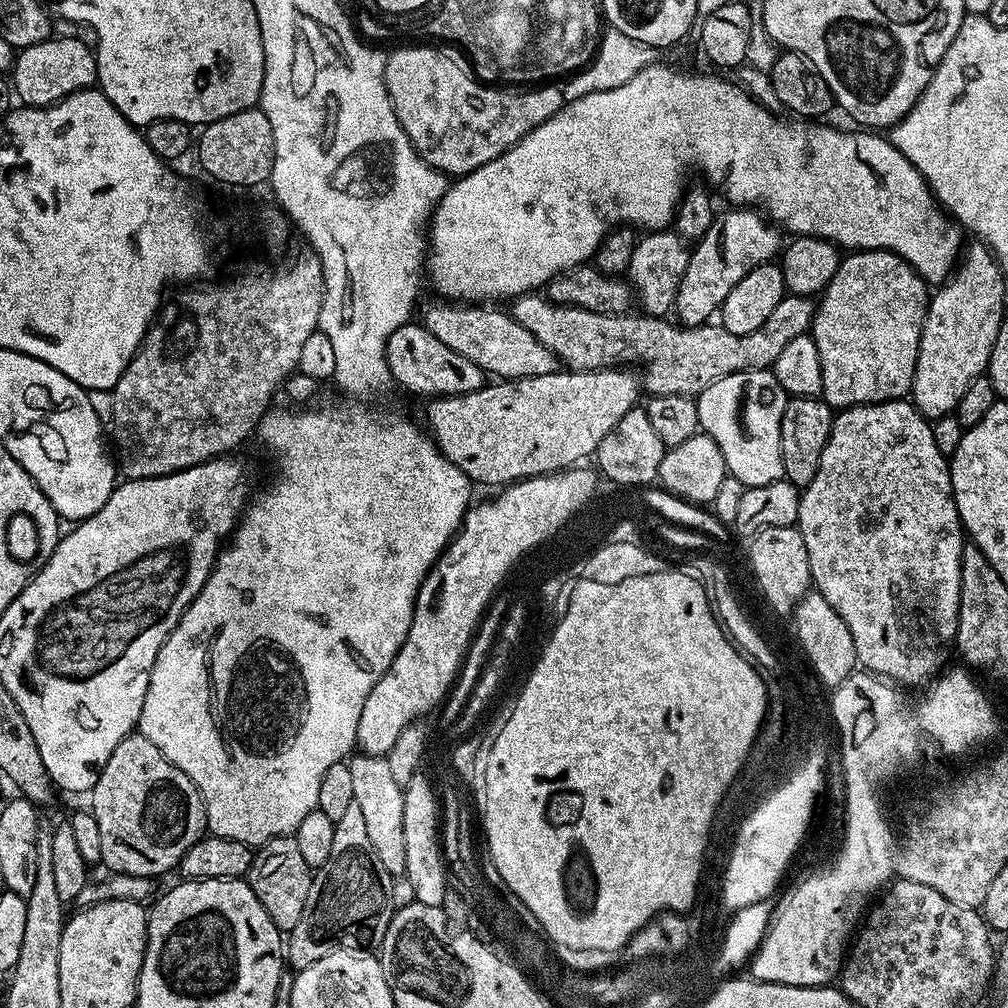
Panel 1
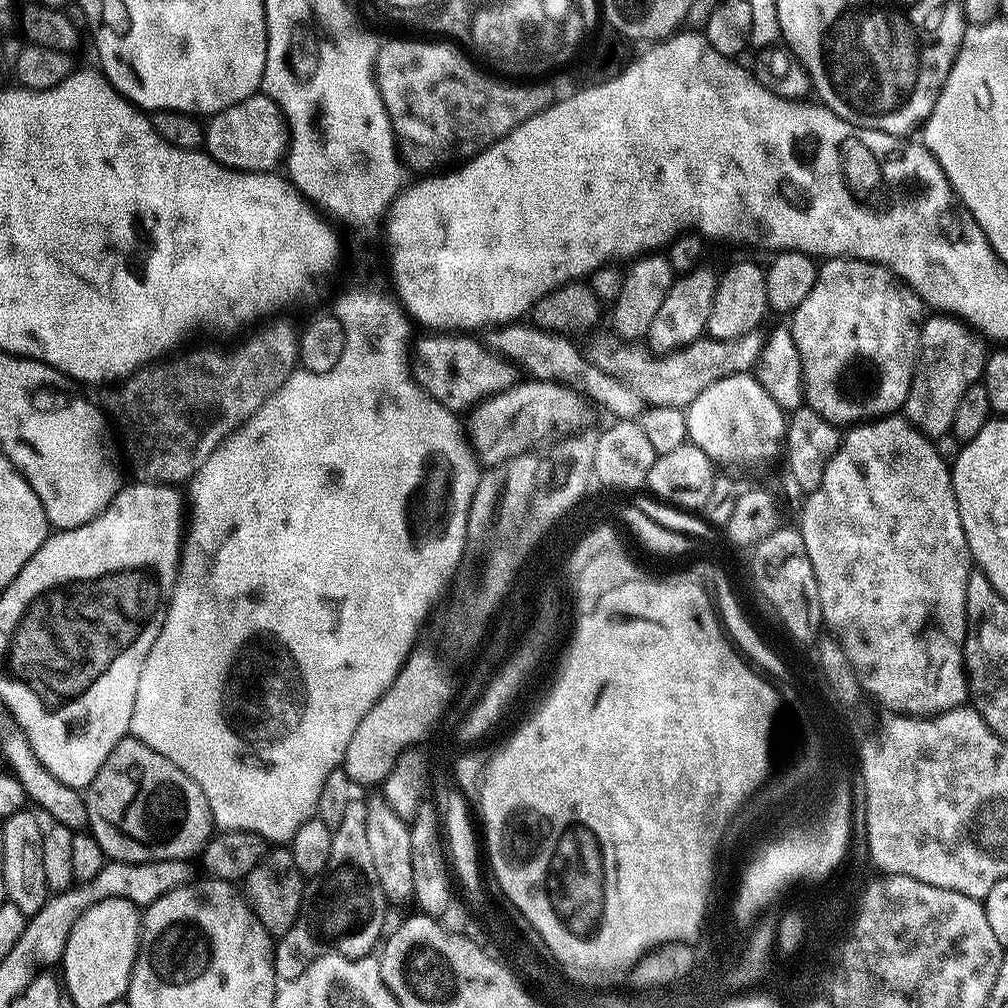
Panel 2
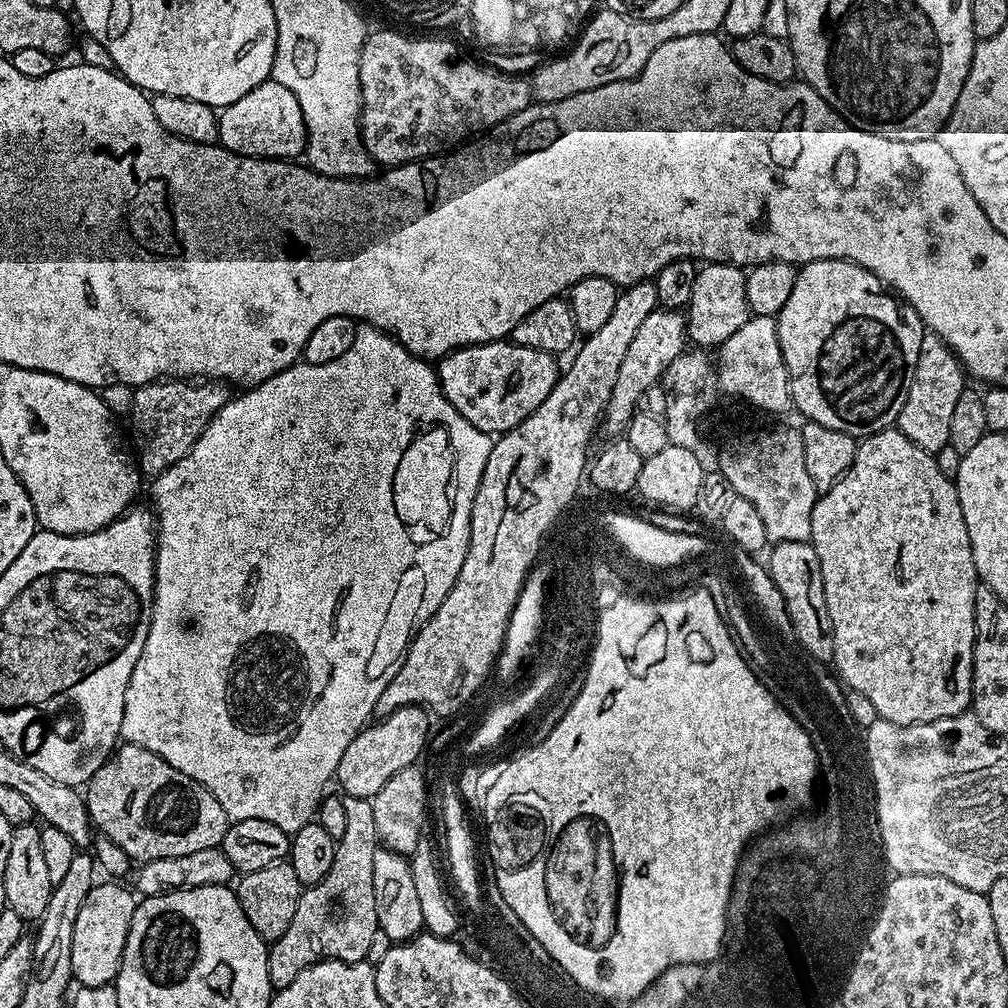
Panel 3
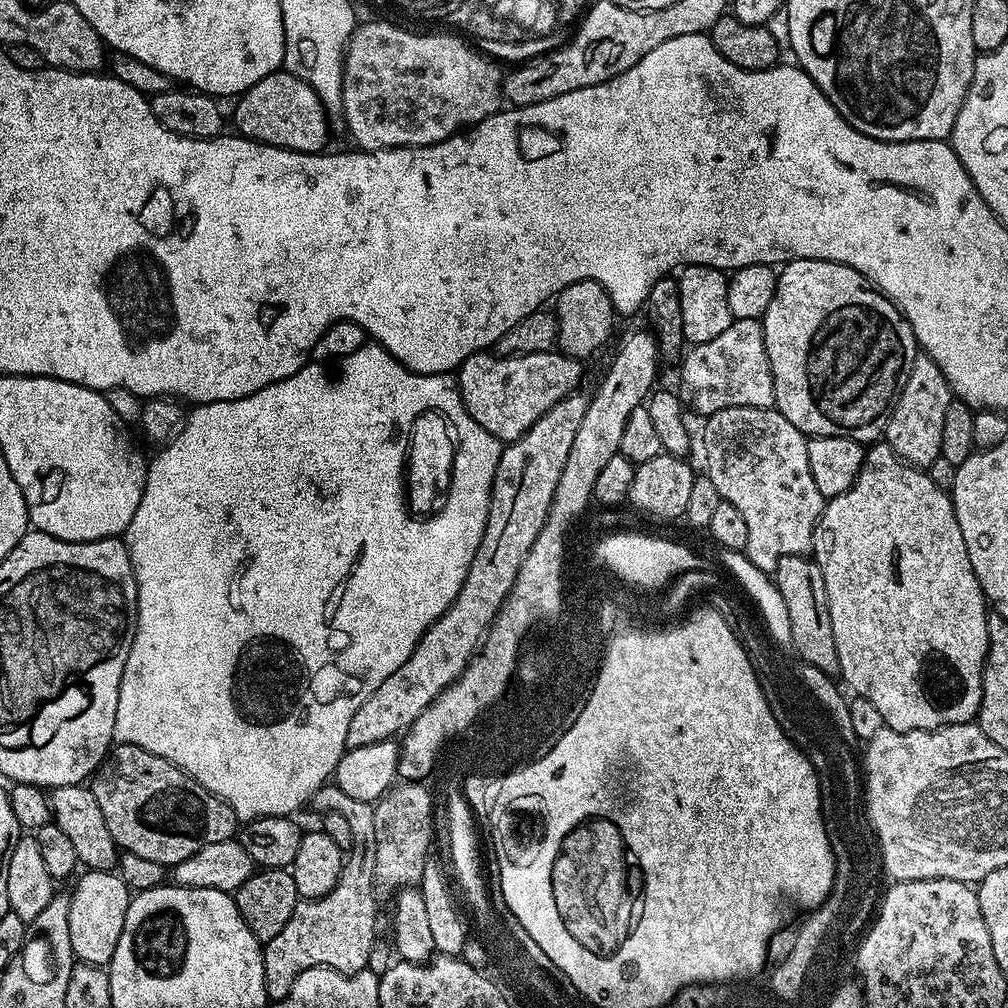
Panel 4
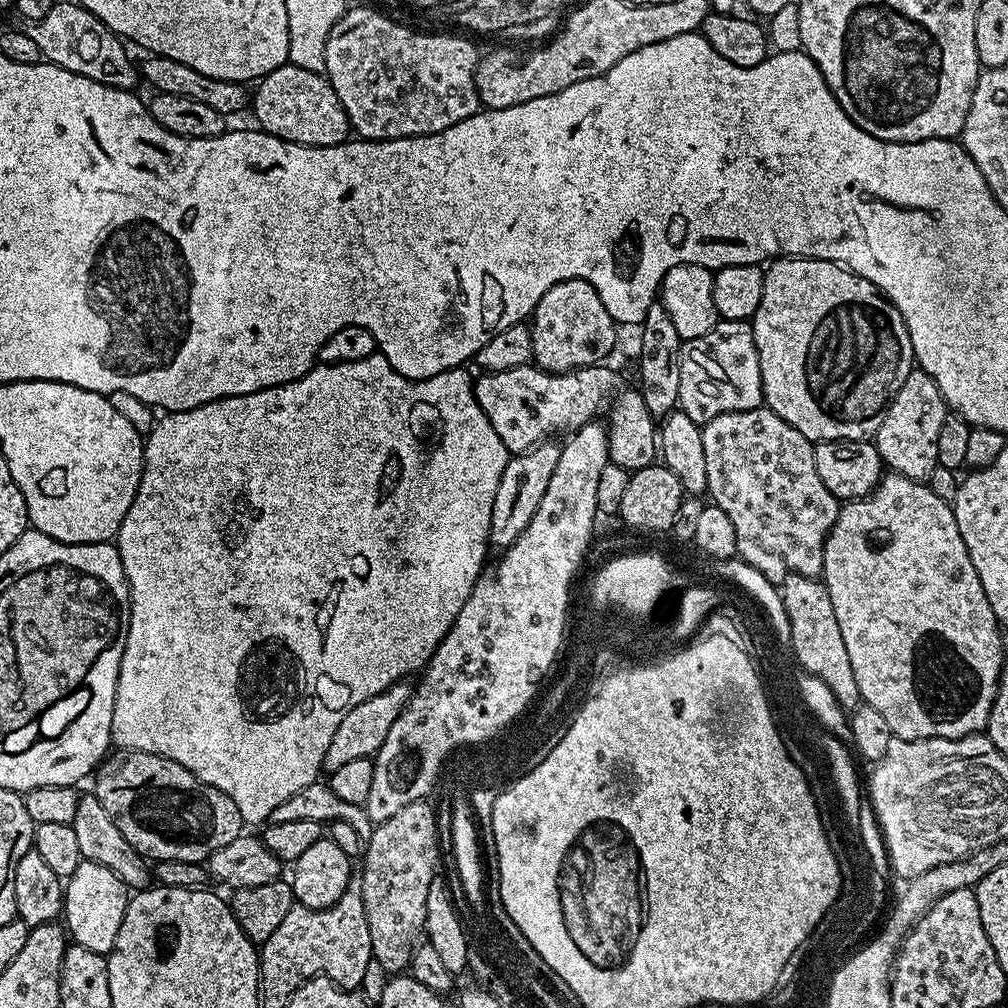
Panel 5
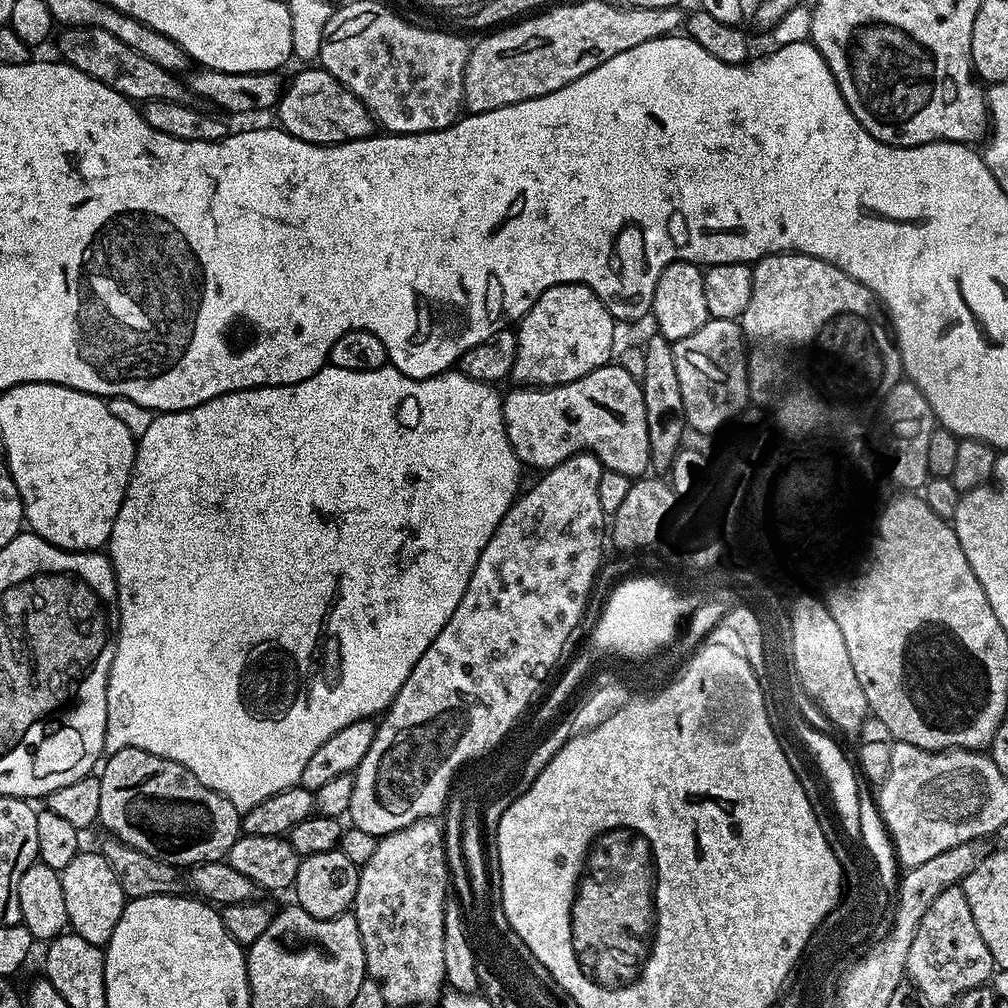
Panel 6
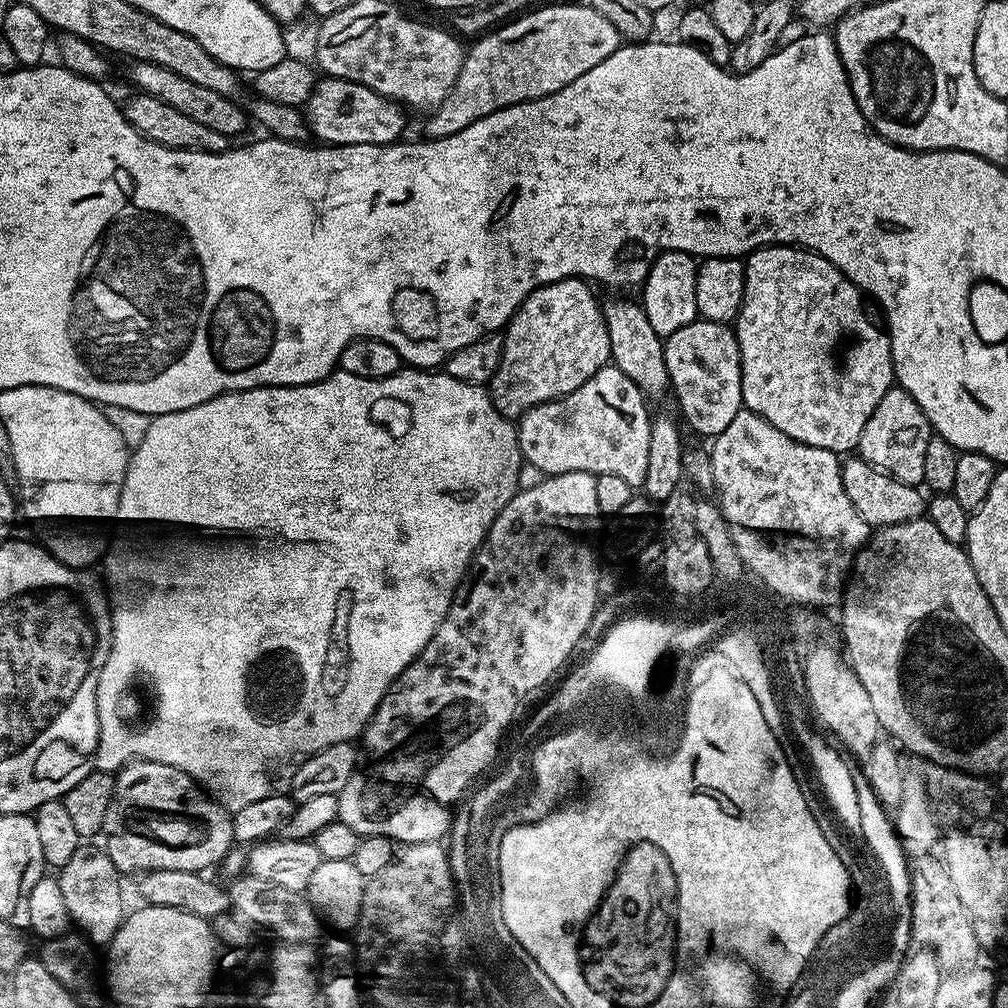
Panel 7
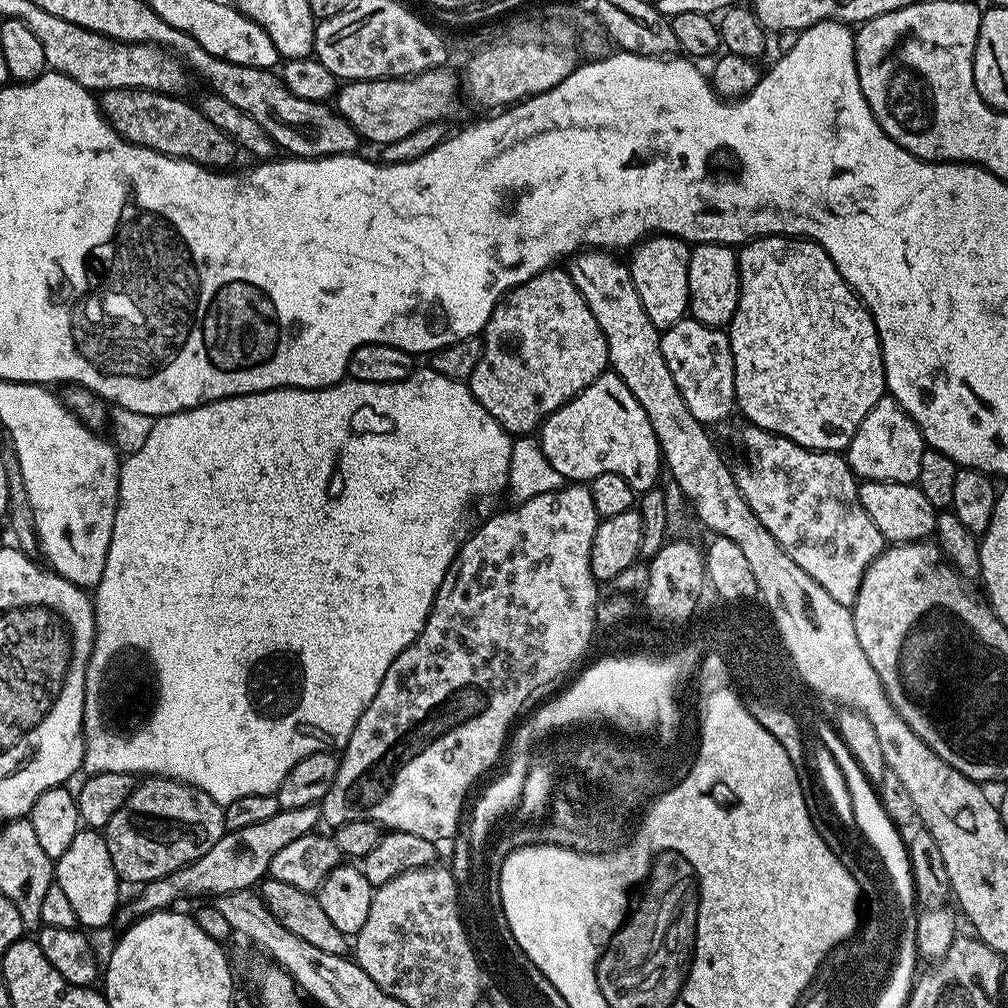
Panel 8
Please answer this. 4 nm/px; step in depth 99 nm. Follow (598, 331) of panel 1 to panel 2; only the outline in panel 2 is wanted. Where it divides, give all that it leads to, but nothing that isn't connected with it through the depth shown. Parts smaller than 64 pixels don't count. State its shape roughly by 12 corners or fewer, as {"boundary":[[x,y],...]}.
{"boundary":[[765,337],[701,338],[663,354],[596,340],[590,359],[647,405],[686,409],[755,369]]}

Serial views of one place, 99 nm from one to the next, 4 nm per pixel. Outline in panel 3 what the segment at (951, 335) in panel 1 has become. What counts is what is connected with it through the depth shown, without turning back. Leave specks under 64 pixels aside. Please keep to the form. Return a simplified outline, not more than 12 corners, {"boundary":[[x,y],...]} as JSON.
{"boundary":[[926,334],[895,427],[947,448],[965,387],[960,359]]}

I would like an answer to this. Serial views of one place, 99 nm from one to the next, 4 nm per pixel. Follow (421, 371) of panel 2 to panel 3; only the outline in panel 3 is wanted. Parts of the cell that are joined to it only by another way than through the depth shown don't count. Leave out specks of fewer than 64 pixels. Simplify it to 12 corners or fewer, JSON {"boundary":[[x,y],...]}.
{"boundary":[[505,338],[440,357],[450,406],[503,434],[546,402],[551,352]]}

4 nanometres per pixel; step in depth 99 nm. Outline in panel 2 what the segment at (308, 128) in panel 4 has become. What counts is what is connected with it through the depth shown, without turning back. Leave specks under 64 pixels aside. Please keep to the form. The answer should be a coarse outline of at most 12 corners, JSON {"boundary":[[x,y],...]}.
{"boundary":[[257,94],[215,113],[203,147],[239,172],[279,169],[288,122]]}

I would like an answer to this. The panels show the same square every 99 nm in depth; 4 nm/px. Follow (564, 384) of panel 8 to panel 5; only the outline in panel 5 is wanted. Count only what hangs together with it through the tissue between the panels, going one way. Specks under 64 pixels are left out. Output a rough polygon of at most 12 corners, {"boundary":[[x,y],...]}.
{"boundary":[[585,280],[550,286],[530,317],[535,367],[599,365],[618,325]]}

